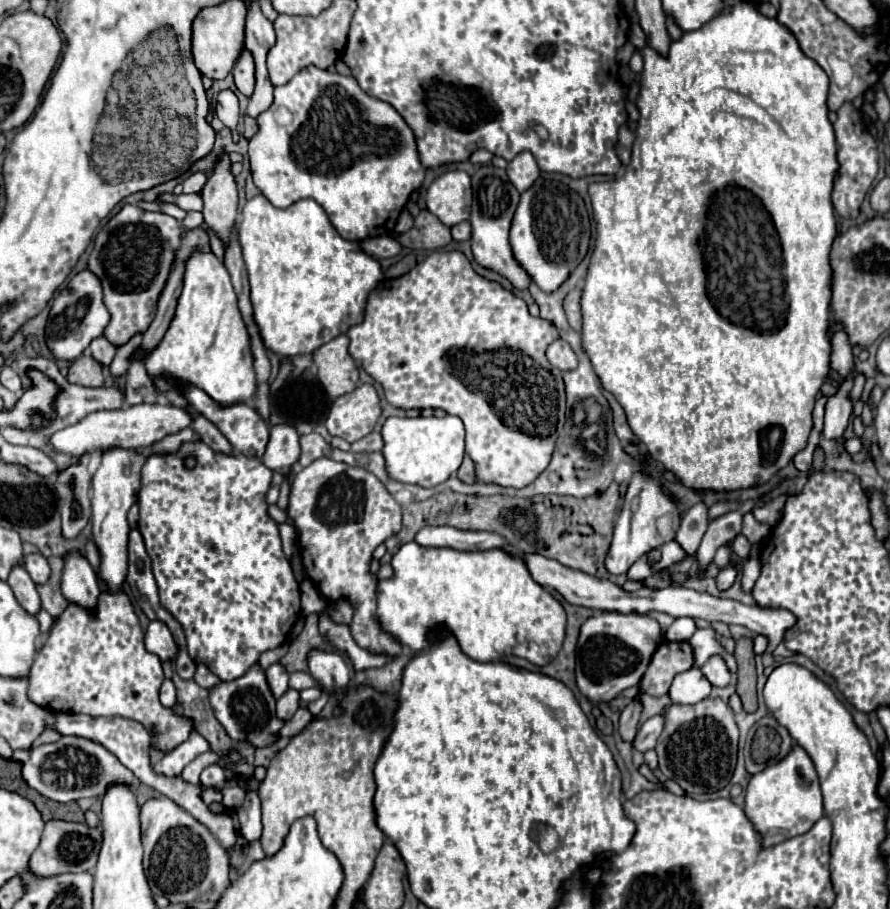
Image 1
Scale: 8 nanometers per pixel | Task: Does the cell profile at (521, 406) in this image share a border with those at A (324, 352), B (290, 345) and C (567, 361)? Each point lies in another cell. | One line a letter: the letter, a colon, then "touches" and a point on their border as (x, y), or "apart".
A: touches (348, 351)
B: touches (365, 306)
C: touches (548, 359)

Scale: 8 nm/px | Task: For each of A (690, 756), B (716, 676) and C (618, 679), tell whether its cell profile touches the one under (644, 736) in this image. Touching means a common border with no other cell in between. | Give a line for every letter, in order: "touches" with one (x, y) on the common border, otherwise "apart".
A: touches (662, 730)
B: apart
C: apart

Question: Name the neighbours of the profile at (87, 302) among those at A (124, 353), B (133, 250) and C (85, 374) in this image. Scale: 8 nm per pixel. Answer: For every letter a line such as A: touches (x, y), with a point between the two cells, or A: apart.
A: apart
B: touches (102, 298)
C: touches (79, 356)

